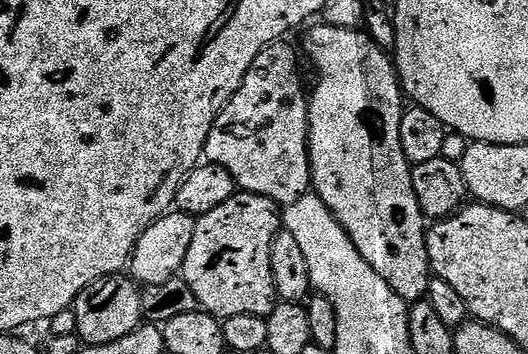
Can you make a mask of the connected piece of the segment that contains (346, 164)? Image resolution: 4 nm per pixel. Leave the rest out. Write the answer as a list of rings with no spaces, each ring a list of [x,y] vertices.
[[[319,23],[305,37],[305,49],[321,72],[317,90],[312,90],[309,102],[309,171],[311,185],[318,197],[327,203],[335,219],[347,231],[351,243],[387,279],[391,291],[395,291],[407,303],[420,301],[427,294],[431,270],[427,255],[427,218],[415,199],[413,171],[403,155],[399,139],[399,123],[407,108],[394,58],[380,49],[368,32],[344,29]]]

